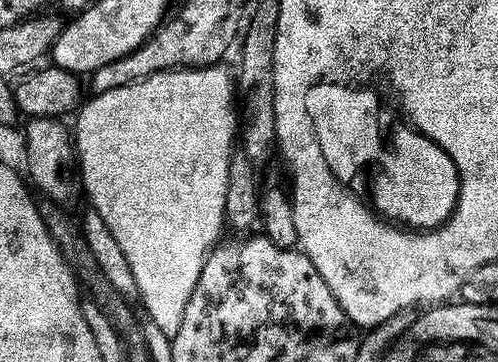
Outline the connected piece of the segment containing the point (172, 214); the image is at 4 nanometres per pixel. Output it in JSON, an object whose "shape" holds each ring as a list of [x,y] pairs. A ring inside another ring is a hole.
{"shape":[[[219,63],[206,65],[202,69],[165,69],[156,75],[148,75],[142,81],[128,83],[124,87],[116,87],[116,91],[95,93],[76,113],[78,130],[76,128],[73,130],[72,137],[76,142],[76,164],[80,170],[80,185],[84,190],[84,197],[90,200],[88,202],[89,208],[96,210],[100,219],[104,219],[104,223],[108,223],[108,231],[112,231],[116,243],[120,243],[128,263],[132,266],[132,275],[136,279],[140,302],[142,301],[147,315],[154,320],[155,327],[166,336],[166,339],[173,339],[178,327],[177,324],[171,322],[169,325],[162,318],[162,280],[182,281],[183,290],[186,291],[196,287],[196,279],[200,277],[207,253],[218,244],[224,233],[221,224],[218,224],[219,226],[213,225],[206,217],[202,217],[198,221],[197,215],[190,213],[190,205],[186,202],[194,197],[195,207],[202,209],[205,205],[213,203],[214,197],[210,193],[214,193],[218,189],[218,193],[224,195],[228,191],[228,163],[231,153],[236,148],[236,81],[231,70],[229,73],[224,66],[225,64]]]}

